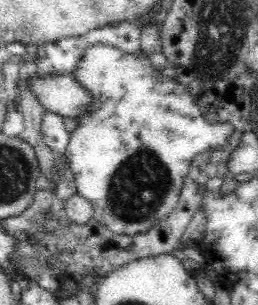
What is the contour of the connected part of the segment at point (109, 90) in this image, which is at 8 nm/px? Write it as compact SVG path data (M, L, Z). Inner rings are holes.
M102 43L93 44L84 51L84 54L79 60L79 65L73 74L73 77L91 93L92 106L90 106L90 114L76 117L78 125L76 129L70 133L69 141L64 154L69 162L69 168L73 174L74 183L77 186L77 194L92 203L93 219L106 229L109 229L116 235L140 235L148 232L160 224L163 219L166 219L177 208L180 192L183 190L186 174L190 168L192 158L204 151L213 151L214 149L222 149L228 144L229 136L234 132L234 126L227 122L209 123L202 117L200 105L193 102L193 98L189 96L188 91L177 84L176 79L166 77L162 70L156 69L152 65L152 61L148 55L142 55L142 52L126 54L122 50L104 45Z

